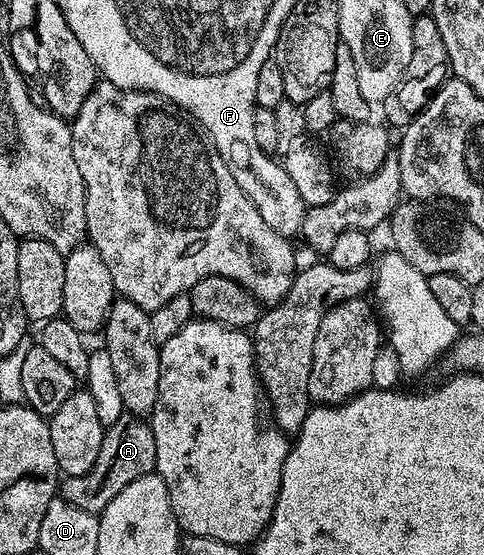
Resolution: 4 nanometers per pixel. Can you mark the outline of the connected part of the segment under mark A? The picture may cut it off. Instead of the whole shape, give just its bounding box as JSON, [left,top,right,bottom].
[61,414,156,514]

